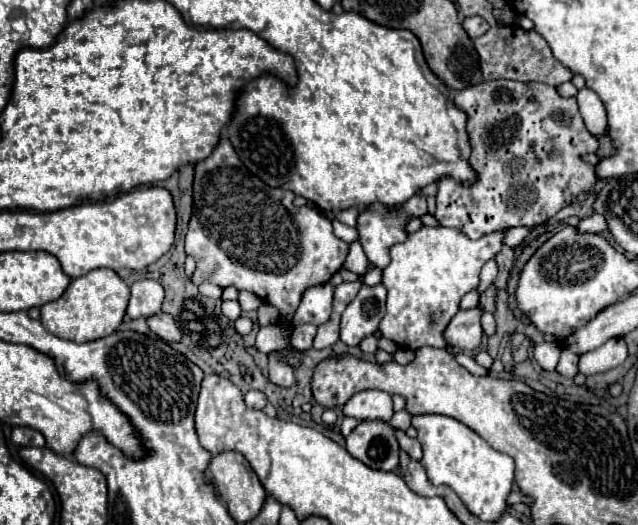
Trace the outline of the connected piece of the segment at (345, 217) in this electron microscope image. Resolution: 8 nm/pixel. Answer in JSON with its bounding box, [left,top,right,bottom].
[336,208,364,226]

